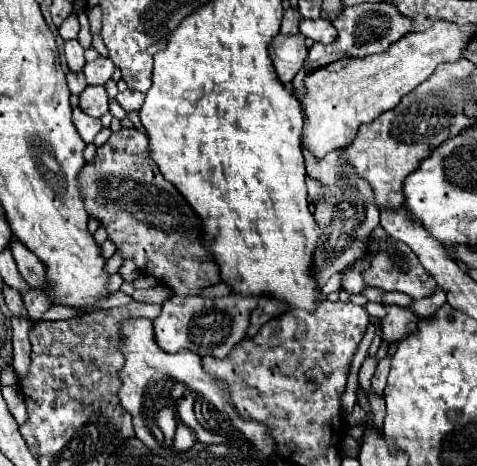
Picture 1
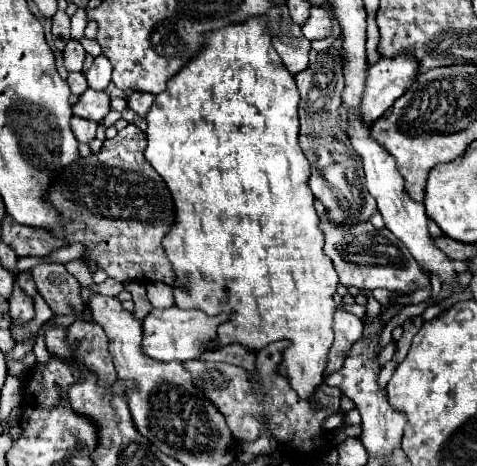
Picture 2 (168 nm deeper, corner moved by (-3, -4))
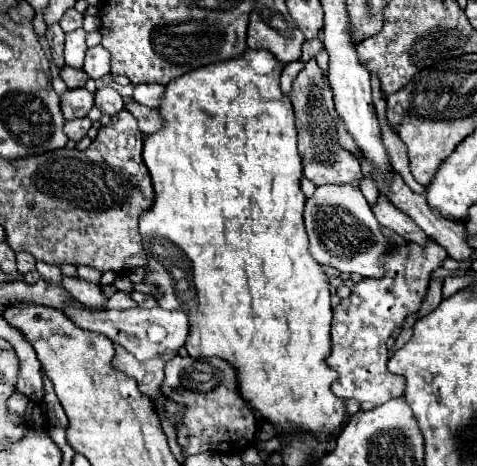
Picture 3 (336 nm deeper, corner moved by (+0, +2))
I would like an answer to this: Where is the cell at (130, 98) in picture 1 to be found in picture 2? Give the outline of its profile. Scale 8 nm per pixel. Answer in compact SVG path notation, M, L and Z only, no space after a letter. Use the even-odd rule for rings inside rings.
M132 92L128 96L128 108L134 110L138 116L144 116L150 108L150 104L154 102L152 94L144 94L144 92Z

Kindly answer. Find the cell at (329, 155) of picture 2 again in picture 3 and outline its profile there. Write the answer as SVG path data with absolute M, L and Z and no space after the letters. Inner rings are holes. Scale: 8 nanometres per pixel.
M309 60L305 68L297 74L291 90L291 102L295 108L297 130L299 130L299 154L303 158L303 174L313 184L351 184L359 186L359 178L363 176L357 158L343 150L337 142L335 118L337 112L333 108L333 94L323 78L321 68L315 60Z

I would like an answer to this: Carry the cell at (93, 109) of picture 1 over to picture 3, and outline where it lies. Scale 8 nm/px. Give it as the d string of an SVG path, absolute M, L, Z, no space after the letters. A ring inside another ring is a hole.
M75 88L75 90L65 90L61 94L61 112L65 120L75 120L87 116L87 112L93 106L93 94L87 92L85 88Z

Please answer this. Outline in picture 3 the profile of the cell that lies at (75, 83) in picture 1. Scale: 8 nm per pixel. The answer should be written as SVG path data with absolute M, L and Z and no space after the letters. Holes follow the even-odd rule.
M65 66L65 68L61 70L61 78L63 78L63 82L67 84L67 88L81 88L81 86L85 86L85 82L89 80L89 76L87 76L83 70L69 68L69 66Z

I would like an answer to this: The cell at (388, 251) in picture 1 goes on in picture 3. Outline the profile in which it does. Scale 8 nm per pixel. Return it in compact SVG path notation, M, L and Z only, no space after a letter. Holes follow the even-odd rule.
M349 184L317 186L305 202L303 220L309 236L309 252L319 264L363 278L381 278L385 274L379 258L389 252L393 244L381 234L379 222L359 188L351 188Z

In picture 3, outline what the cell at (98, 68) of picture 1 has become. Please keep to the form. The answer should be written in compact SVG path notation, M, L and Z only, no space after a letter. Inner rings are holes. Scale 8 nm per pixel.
M103 46L89 48L89 50L87 50L87 56L85 56L83 70L85 70L93 80L107 76L107 74L111 72L111 70L109 70L109 52L107 52Z

